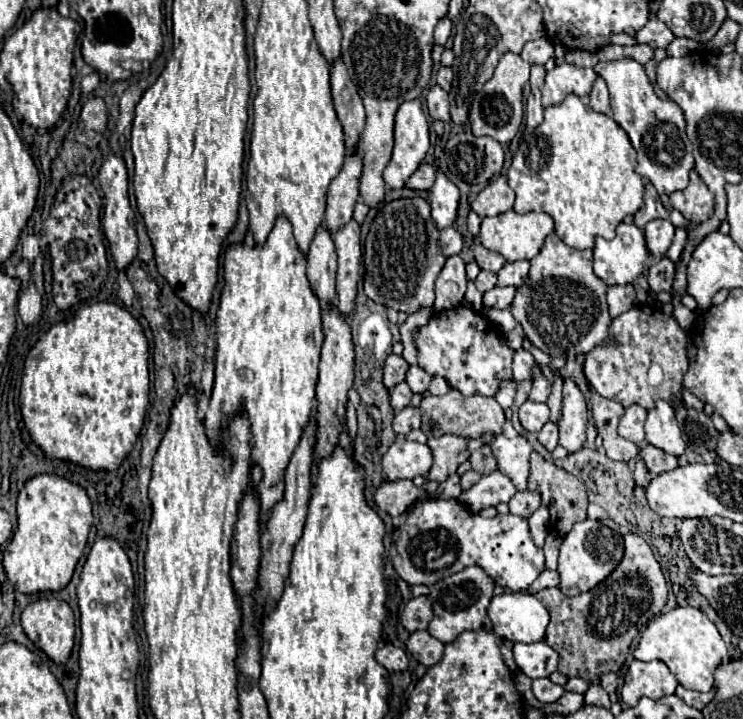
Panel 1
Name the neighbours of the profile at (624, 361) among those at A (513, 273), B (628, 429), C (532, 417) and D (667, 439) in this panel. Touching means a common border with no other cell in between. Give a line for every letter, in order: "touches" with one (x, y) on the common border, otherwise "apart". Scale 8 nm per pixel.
A: apart
B: touches (638, 405)
C: apart
D: touches (656, 400)

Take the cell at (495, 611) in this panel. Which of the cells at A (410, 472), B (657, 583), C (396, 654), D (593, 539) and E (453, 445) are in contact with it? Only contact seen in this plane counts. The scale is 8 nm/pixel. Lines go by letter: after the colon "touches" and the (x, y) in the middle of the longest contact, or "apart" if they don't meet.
A: apart
B: touches (548, 613)
C: apart
D: apart
E: apart

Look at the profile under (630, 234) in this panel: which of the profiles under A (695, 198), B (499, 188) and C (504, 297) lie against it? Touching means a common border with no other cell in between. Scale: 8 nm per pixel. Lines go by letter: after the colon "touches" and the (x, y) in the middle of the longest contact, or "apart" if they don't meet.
A: apart
B: apart
C: apart

